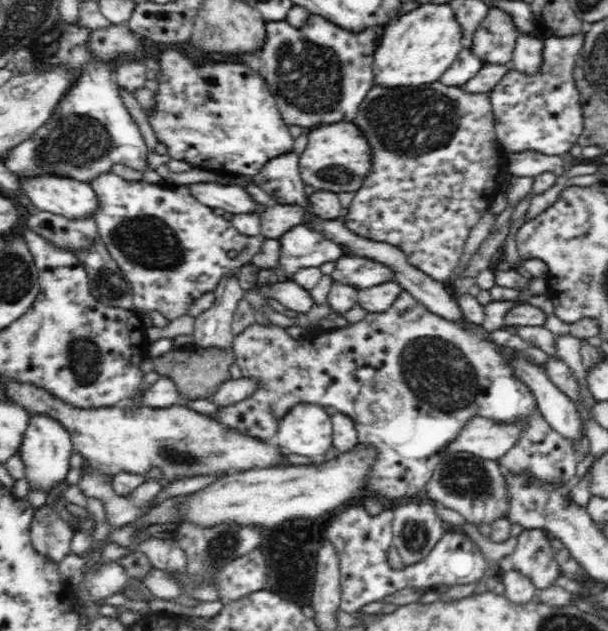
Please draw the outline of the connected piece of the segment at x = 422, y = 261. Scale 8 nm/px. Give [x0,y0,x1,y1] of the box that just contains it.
[343,81,508,282]

